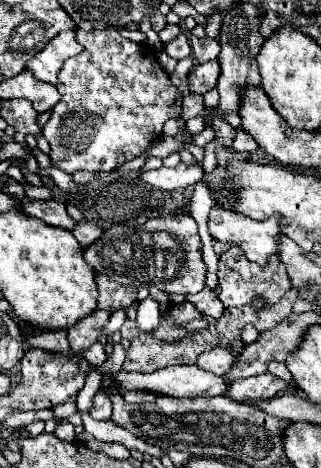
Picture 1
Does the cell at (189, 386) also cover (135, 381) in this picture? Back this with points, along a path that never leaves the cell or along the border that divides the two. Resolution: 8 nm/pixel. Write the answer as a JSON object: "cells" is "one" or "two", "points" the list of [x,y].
{"cells":"one","points":[[162,381]]}

